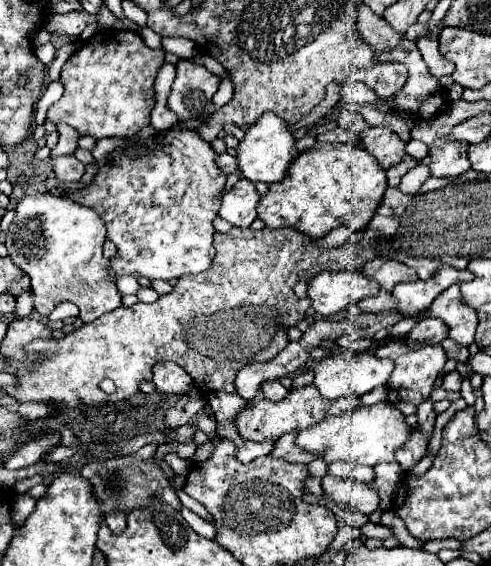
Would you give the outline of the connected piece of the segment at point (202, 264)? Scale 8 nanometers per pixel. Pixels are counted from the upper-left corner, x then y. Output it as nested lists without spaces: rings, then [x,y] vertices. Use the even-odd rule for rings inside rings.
[[[171,128],[157,132],[151,136],[151,146],[141,146],[137,154],[131,152],[133,146],[135,142],[129,140],[125,146],[113,150],[107,156],[107,162],[99,166],[99,180],[95,174],[93,180],[81,190],[71,190],[63,194],[73,202],[87,204],[101,218],[105,218],[106,238],[117,246],[117,254],[109,260],[109,270],[113,272],[113,278],[117,280],[121,276],[135,274],[135,278],[143,276],[149,280],[171,280],[185,274],[199,274],[209,270],[215,258],[213,220],[219,214],[221,196],[227,182],[227,174],[217,166],[219,154],[209,142],[199,136],[199,132],[191,128]]]

